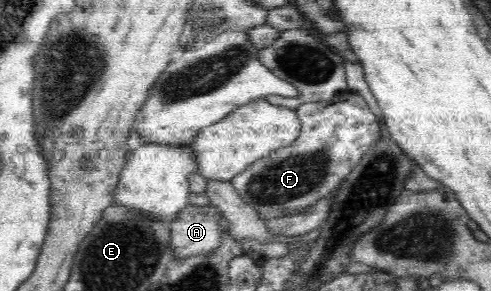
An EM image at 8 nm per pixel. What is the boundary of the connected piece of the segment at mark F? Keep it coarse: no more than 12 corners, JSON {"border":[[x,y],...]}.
{"border":[[360,95],[297,111],[301,134],[232,181],[260,218],[330,197],[380,140]]}

